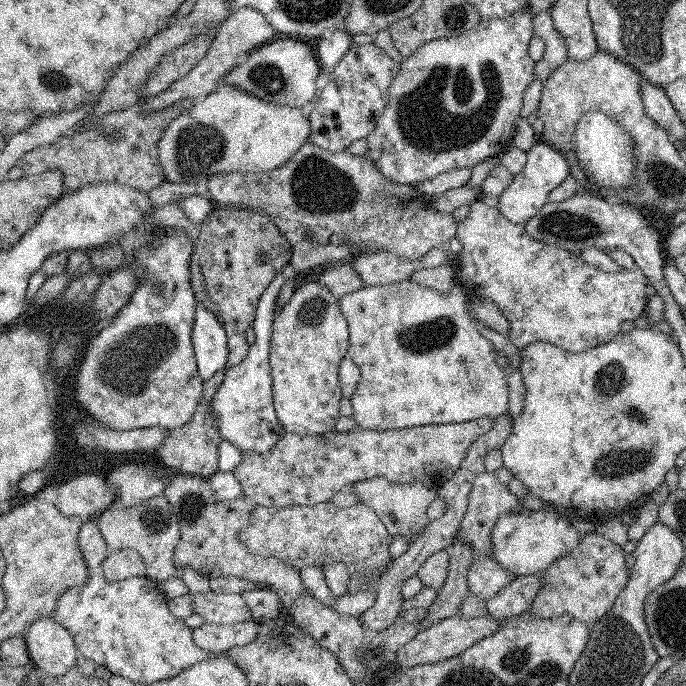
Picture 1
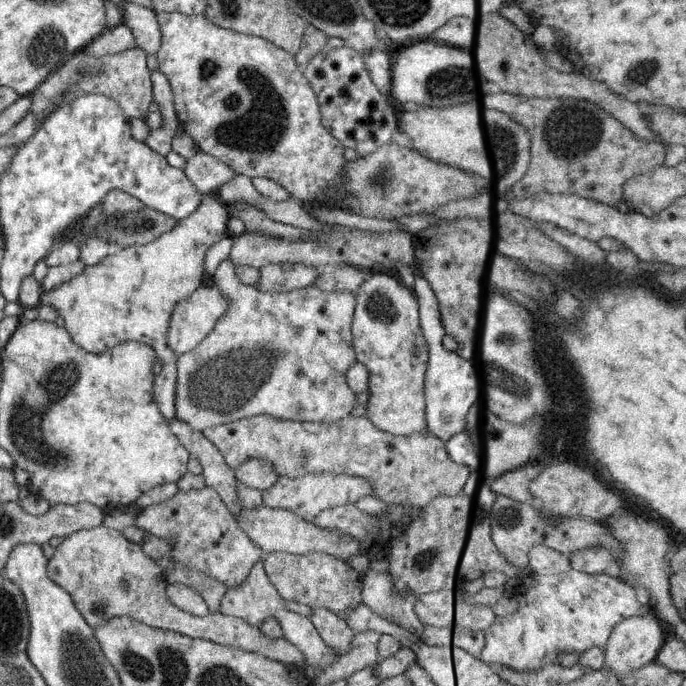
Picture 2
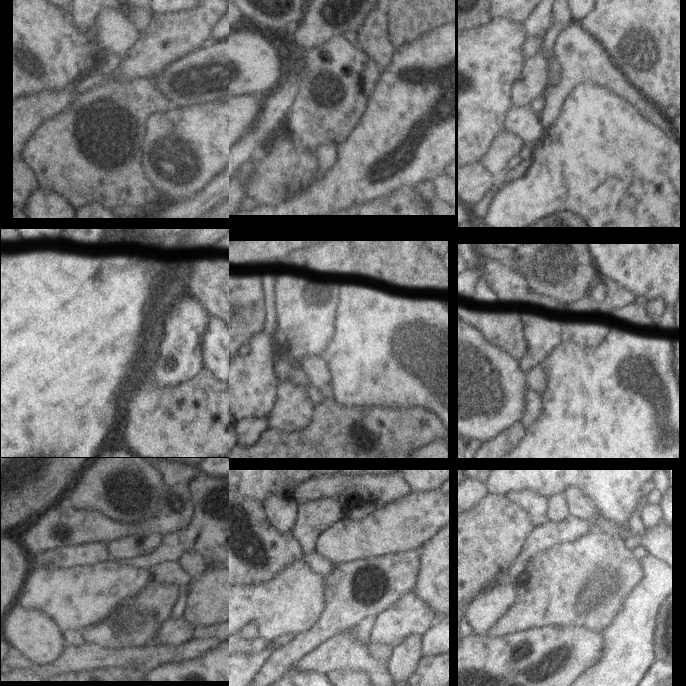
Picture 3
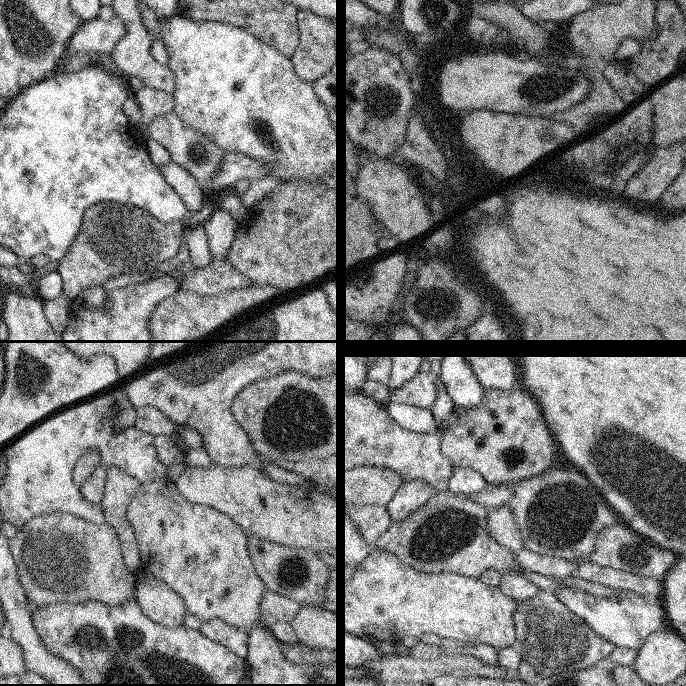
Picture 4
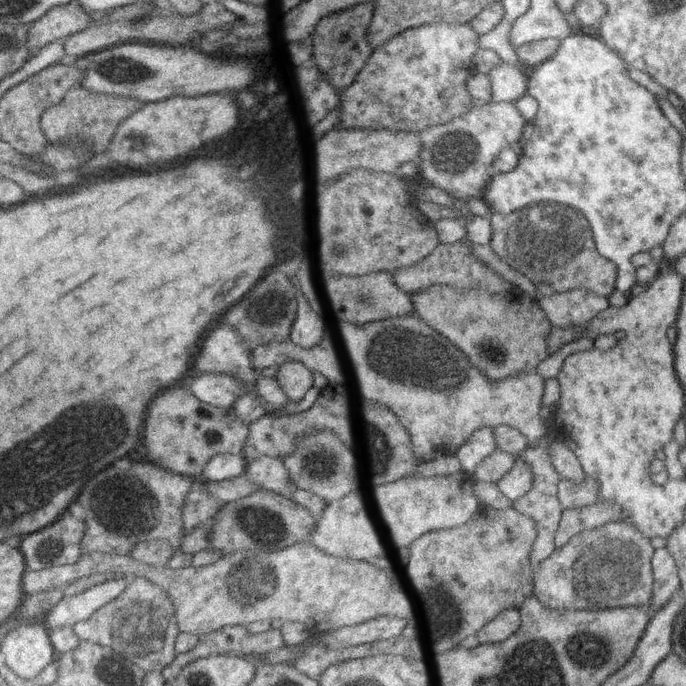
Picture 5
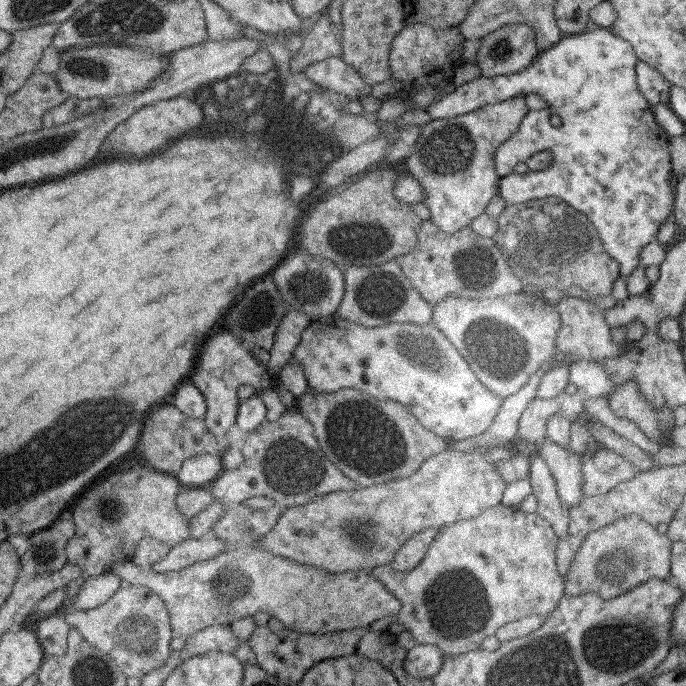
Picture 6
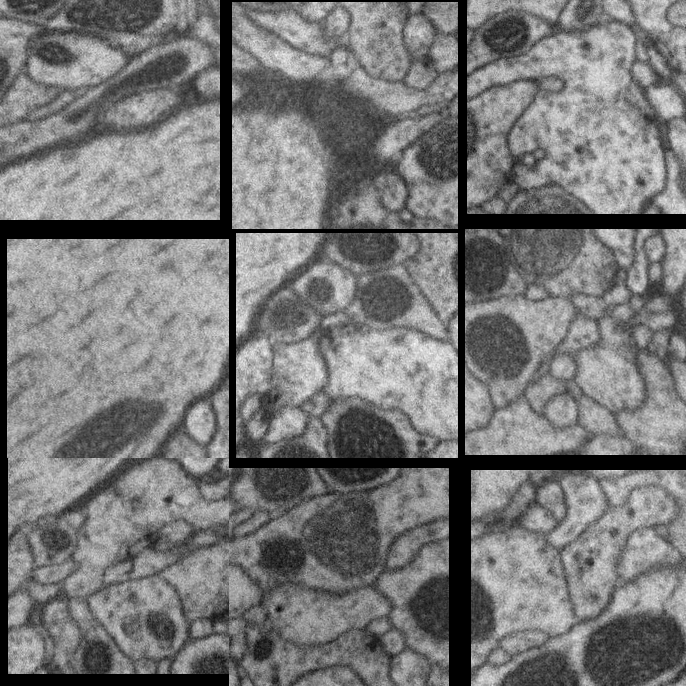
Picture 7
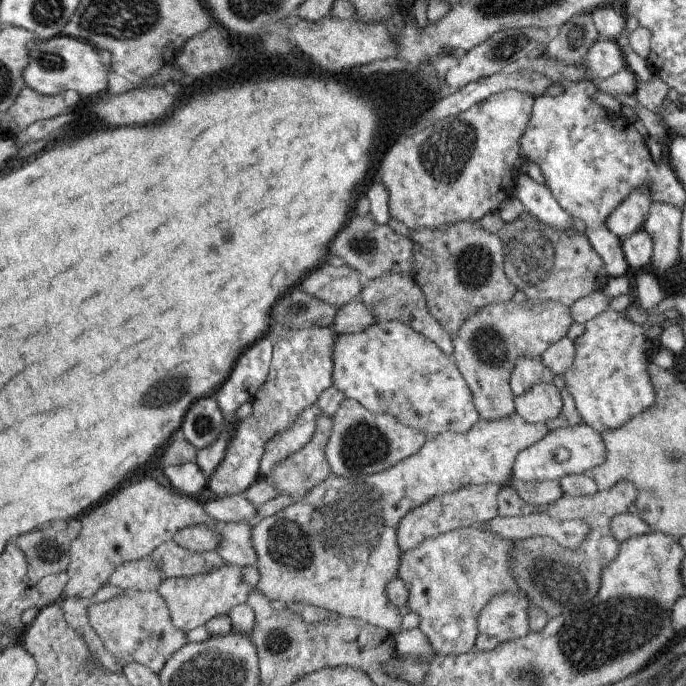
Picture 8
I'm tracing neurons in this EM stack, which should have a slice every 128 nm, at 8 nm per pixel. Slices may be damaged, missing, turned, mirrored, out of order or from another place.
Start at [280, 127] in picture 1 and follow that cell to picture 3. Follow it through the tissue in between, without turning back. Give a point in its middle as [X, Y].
[182, 149]

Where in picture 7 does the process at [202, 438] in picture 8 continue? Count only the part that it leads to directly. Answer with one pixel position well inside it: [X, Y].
[199, 423]

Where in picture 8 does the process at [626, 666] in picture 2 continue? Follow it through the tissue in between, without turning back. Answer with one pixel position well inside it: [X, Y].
[8, 677]

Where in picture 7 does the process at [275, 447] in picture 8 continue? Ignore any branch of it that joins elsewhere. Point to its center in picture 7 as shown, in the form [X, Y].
[288, 422]

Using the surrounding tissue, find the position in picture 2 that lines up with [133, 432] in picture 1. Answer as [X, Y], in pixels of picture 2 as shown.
[537, 432]

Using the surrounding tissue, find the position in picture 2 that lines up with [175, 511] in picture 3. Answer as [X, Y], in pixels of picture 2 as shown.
[499, 524]

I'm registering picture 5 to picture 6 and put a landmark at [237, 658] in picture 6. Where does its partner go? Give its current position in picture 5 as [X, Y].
[248, 655]

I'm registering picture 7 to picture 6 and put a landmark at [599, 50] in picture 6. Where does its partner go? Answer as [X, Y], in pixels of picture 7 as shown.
[608, 35]

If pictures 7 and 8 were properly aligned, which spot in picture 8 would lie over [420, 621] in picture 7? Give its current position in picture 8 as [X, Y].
[429, 611]

